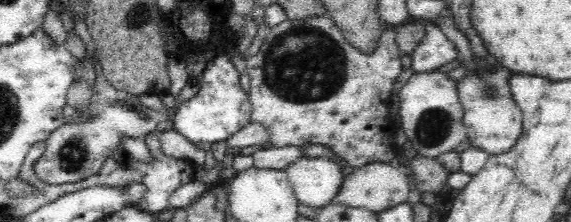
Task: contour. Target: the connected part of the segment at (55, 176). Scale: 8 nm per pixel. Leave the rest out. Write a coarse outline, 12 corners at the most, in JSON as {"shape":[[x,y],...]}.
{"shape":[[84,21],[73,32],[92,61],[97,88],[85,122],[44,140],[32,172],[47,184],[91,176],[120,145],[166,120],[102,75]]}

